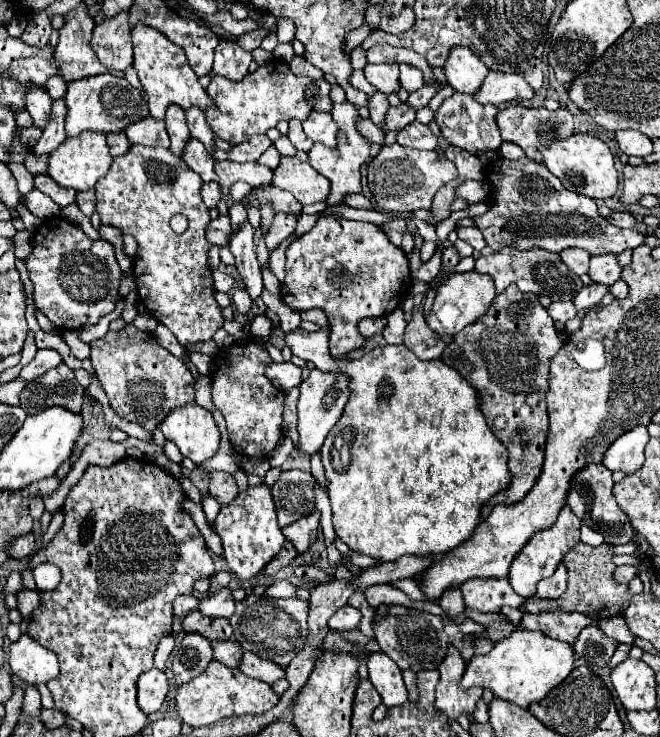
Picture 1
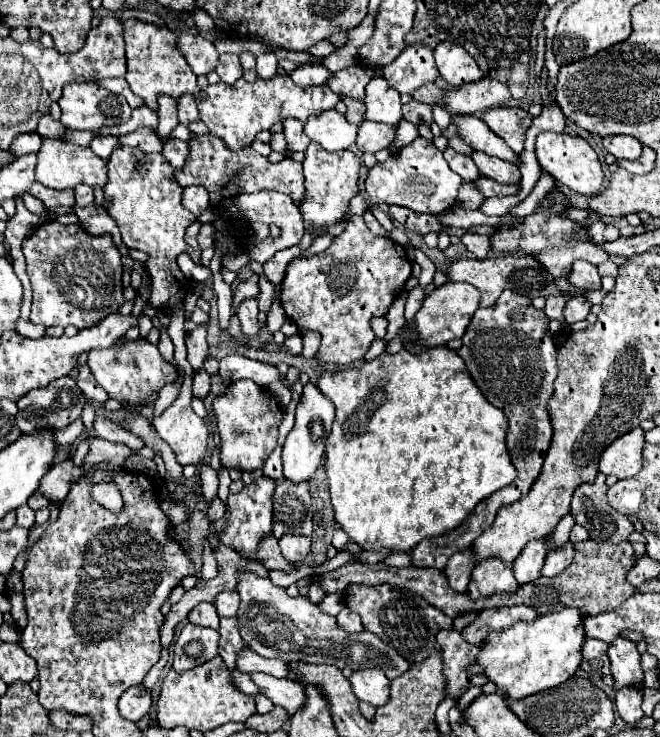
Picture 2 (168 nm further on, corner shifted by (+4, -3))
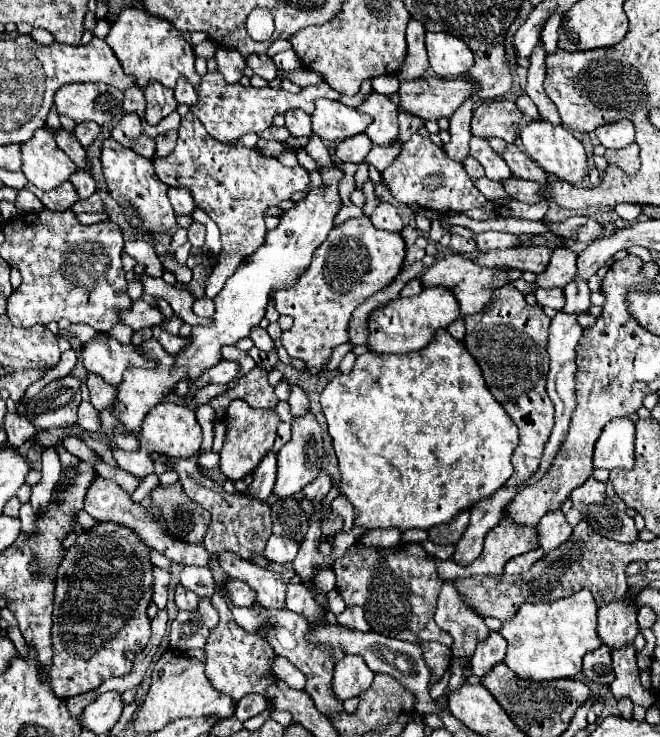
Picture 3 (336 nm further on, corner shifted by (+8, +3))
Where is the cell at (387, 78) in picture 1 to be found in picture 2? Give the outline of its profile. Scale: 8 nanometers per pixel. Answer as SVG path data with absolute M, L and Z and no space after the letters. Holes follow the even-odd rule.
M373 76L367 84L365 96L365 118L373 122L399 124L401 120L401 100L399 92L385 82L383 76Z

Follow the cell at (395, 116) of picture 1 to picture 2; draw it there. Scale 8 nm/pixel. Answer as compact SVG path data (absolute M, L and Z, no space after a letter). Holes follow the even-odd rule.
M363 122L357 134L357 148L361 152L379 152L389 146L397 136L397 126L385 126L383 122Z

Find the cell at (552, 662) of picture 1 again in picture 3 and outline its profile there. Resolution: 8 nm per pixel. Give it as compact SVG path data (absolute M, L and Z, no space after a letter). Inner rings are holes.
M589 590L575 592L573 596L541 602L541 604L523 604L515 618L503 622L501 636L507 640L507 656L505 664L519 676L529 680L557 680L557 678L573 678L581 672L581 660L587 652L593 652L601 646L601 638L597 636L597 604Z

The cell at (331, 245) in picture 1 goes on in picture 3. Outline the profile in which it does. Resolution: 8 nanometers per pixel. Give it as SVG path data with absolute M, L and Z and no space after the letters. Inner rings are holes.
M365 216L351 218L341 226L335 226L313 254L311 266L305 274L301 274L297 284L289 290L277 292L273 298L277 312L295 320L293 328L281 334L281 344L287 354L303 360L307 370L317 374L331 356L333 348L349 340L347 324L353 310L393 282L393 278L401 272L403 258L405 242L399 232L377 230Z

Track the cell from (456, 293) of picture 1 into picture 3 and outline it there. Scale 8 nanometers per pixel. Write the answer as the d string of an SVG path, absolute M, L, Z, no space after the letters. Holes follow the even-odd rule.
M425 288L421 294L411 296L411 298L395 298L383 306L377 306L369 314L367 330L369 330L369 340L367 348L373 354L409 354L419 348L425 348L431 340L435 330L447 328L453 320L457 320L459 306L453 294L447 288Z

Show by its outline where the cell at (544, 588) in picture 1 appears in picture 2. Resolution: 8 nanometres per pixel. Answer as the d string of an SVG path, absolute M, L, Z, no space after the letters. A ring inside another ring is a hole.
M567 544L565 548L561 550L551 550L547 554L547 560L545 560L545 566L541 570L541 576L545 578L555 578L557 574L561 574L563 570L569 568L569 564L573 562L573 544Z

